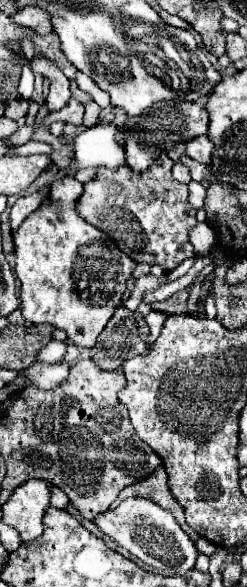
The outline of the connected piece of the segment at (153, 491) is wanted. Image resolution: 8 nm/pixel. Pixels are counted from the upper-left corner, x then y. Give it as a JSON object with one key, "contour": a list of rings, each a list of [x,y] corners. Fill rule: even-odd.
{"contour":[[[158,468],[152,476],[148,476],[146,480],[140,480],[138,484],[132,484],[132,486],[128,486],[128,488],[124,488],[122,492],[120,492],[120,496],[118,496],[118,500],[112,504],[112,508],[116,508],[116,504],[120,502],[120,500],[126,500],[126,498],[132,498],[132,496],[136,496],[136,498],[146,498],[146,500],[152,500],[152,502],[156,502],[158,506],[162,506],[164,510],[168,510],[174,518],[176,518],[176,522],[180,524],[180,528],[196,542],[200,536],[186,524],[186,520],[184,520],[184,508],[178,504],[178,500],[172,496],[172,492],[170,492],[170,488],[168,488],[168,476],[166,476],[166,470],[164,468]]]}

